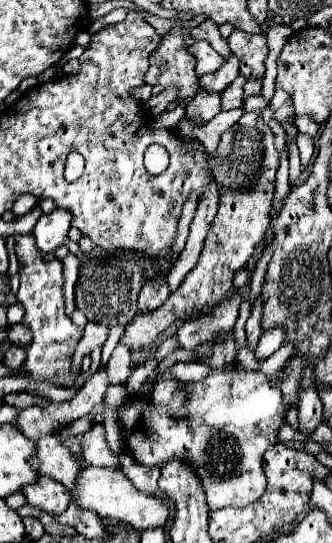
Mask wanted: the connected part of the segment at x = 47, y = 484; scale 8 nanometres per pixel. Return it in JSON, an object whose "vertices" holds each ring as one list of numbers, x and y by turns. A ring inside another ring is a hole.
{"vertices":[[39,476,37,484,25,486,23,496,27,498,27,504,37,506,49,514,65,512,65,508,71,502,69,490,49,476]]}

